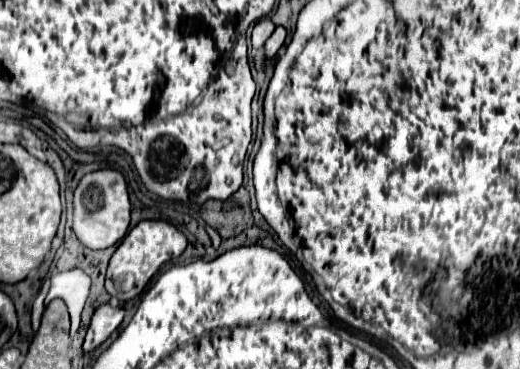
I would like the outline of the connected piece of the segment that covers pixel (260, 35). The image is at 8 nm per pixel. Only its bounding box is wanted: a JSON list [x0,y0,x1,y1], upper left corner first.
[251,19,275,49]

